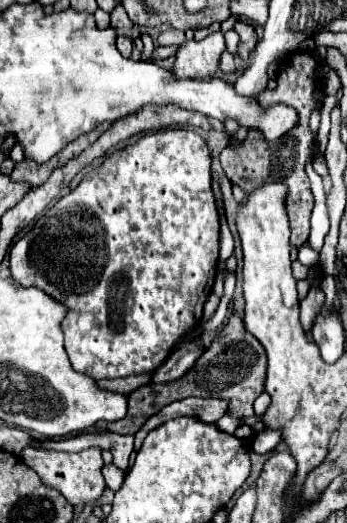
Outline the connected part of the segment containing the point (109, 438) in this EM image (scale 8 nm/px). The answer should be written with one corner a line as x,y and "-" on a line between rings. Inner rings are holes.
81,433
77,437
63,437
63,439
47,439
43,441
53,451
83,451
87,447
101,447
113,453
113,465
127,473
129,455
133,451
133,437
131,435
115,435
115,433

